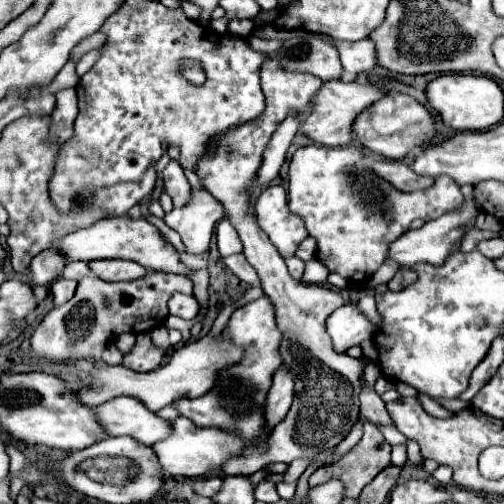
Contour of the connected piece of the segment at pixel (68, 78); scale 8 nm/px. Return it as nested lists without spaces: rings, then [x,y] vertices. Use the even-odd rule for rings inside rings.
[[[69,58],[69,62],[63,66],[63,70],[55,76],[55,80],[53,80],[53,84],[49,86],[49,90],[51,90],[51,92],[59,92],[61,88],[71,88],[71,86],[75,86],[77,82],[79,82],[79,76],[75,74],[75,60]]]

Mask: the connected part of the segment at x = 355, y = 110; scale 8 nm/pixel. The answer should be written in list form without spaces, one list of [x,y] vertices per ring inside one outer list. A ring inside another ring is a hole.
[[[331,80],[331,82],[325,82],[315,98],[315,104],[313,104],[313,110],[311,114],[303,120],[303,126],[301,126],[301,134],[311,138],[315,144],[321,144],[321,146],[347,146],[351,140],[353,140],[353,134],[351,134],[351,124],[355,120],[355,116],[371,106],[373,102],[377,102],[379,98],[383,96],[383,92],[373,86],[373,84],[359,84],[359,82],[349,82],[345,84],[343,80]]]

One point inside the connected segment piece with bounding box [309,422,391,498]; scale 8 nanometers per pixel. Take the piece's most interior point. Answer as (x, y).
(371, 454)

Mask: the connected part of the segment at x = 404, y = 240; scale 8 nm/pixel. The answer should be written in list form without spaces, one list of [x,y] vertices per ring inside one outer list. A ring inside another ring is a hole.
[[[461,186],[461,190],[463,190],[463,196],[465,196],[465,204],[457,212],[449,212],[449,214],[437,218],[437,220],[425,222],[419,230],[407,230],[401,238],[391,242],[391,246],[387,250],[387,258],[397,262],[399,270],[413,270],[415,264],[419,264],[419,262],[443,264],[443,260],[449,256],[451,244],[455,240],[461,240],[463,234],[475,224],[475,216],[481,212],[481,208],[473,198],[473,188],[471,186]]]

